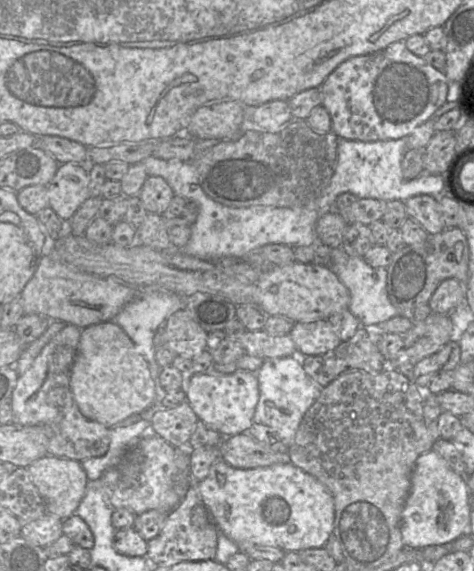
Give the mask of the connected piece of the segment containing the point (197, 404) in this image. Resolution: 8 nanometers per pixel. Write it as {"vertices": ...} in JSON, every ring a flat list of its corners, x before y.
{"vertices":[[237,371,226,375,193,373,189,378,183,376,182,389,198,419,224,438,243,433,252,425,259,400,259,384,255,372]]}

